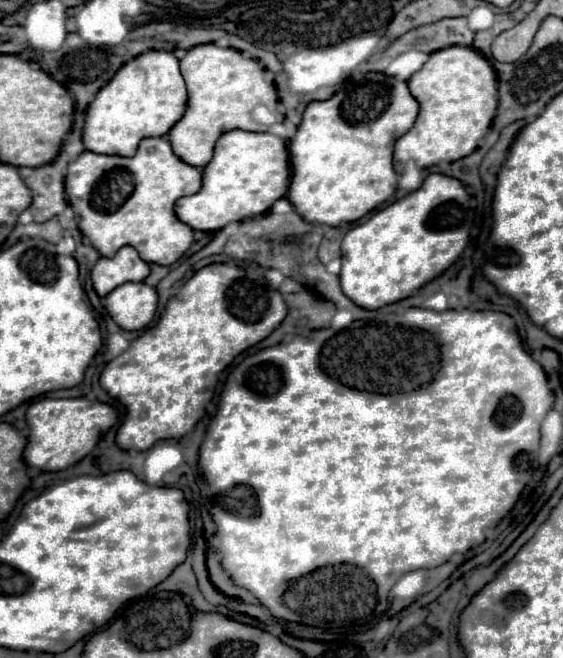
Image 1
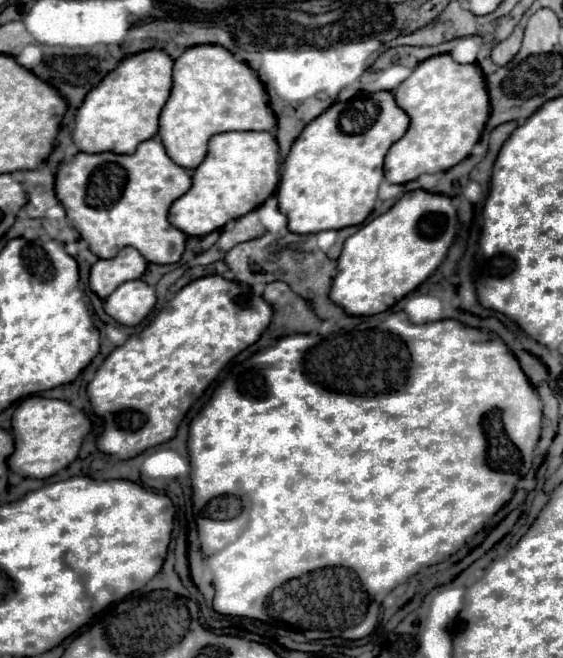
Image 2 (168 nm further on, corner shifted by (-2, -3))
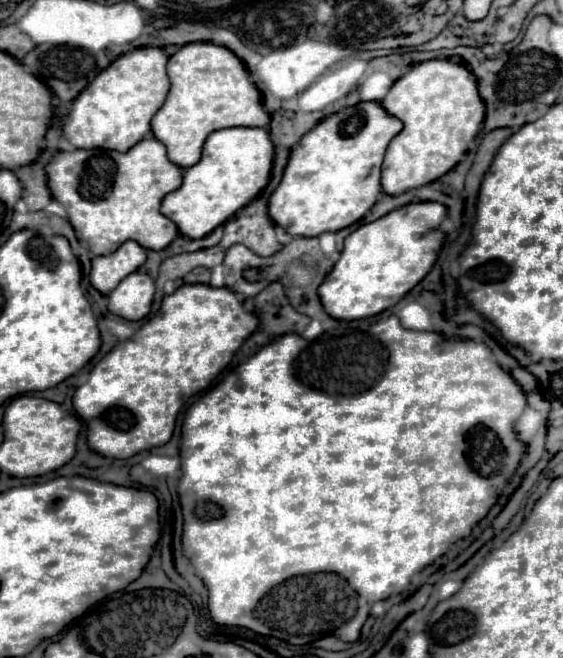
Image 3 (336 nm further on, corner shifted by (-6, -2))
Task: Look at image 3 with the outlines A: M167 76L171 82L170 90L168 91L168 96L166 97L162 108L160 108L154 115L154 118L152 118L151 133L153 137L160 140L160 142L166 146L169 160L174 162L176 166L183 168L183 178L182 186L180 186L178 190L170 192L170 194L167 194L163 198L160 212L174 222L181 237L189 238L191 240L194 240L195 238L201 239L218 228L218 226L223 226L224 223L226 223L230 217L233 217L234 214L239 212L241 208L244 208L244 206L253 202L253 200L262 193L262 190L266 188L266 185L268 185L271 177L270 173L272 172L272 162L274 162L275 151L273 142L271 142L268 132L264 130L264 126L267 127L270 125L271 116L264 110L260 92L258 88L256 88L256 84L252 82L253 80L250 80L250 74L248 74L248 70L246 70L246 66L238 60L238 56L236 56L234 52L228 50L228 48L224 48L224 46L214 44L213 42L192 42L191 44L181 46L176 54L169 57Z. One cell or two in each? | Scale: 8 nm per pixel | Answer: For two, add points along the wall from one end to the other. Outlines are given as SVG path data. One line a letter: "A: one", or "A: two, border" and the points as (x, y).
A: two, border (263, 128), (231, 126), (216, 129), (205, 140), (197, 162), (183, 169)

